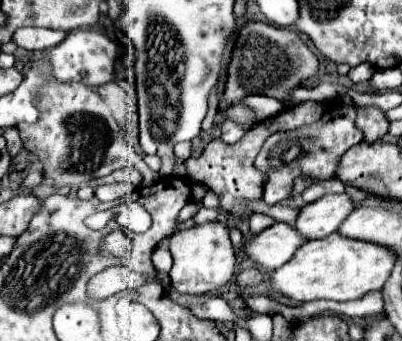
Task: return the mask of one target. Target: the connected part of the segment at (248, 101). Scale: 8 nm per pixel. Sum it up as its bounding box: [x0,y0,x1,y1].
[239,95,284,125]

